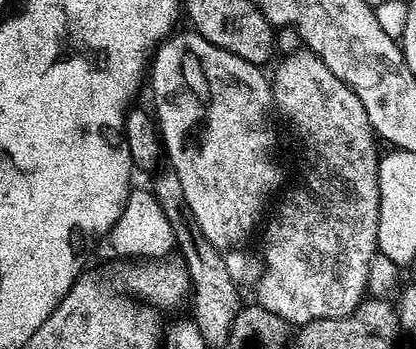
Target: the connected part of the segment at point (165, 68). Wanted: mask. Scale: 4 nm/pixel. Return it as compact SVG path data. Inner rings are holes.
M170 35L158 44L151 57L153 96L157 99L155 124L164 155L167 160L169 156L169 164L177 175L175 184L181 189L181 198L191 220L193 215L207 243L217 248L233 248L252 234L269 195L282 187L281 168L273 157L277 132L273 129L274 117L271 115L271 84L258 65L215 46L201 35L177 35Z

